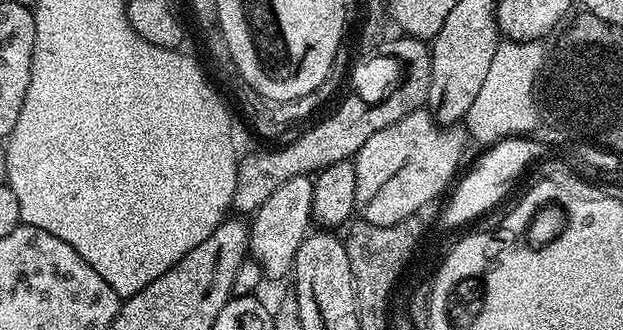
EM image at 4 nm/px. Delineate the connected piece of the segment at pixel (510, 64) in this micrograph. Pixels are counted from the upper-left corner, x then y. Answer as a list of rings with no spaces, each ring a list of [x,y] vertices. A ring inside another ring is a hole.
[[[505,40],[494,51],[486,83],[482,83],[482,91],[478,91],[478,96],[474,98],[470,114],[470,137],[480,147],[491,147],[498,141],[514,138],[514,129],[526,129],[526,125],[533,125],[531,91],[542,77],[538,63],[546,63],[546,53],[542,46],[540,41]],[[526,113],[530,115],[526,117]]]

